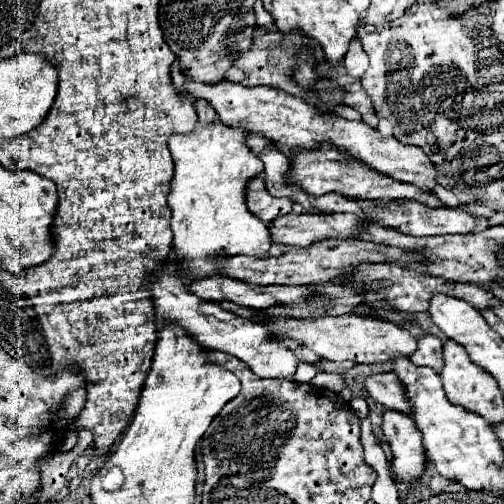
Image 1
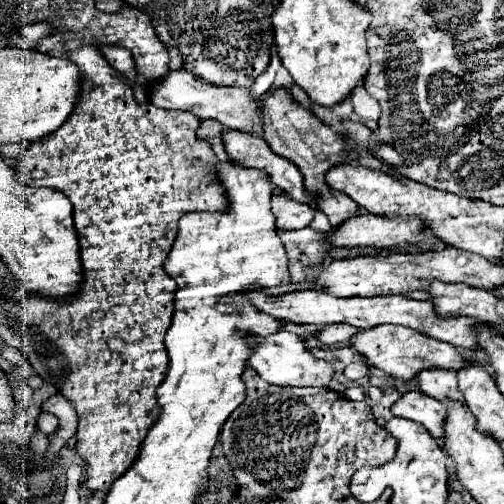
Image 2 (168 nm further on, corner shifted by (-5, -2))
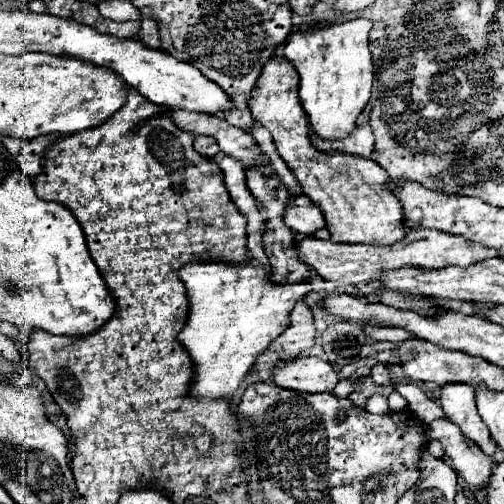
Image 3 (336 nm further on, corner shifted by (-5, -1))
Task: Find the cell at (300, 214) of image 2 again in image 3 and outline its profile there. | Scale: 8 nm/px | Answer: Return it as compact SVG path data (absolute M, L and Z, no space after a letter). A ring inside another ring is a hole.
M297 196L289 200L287 212L285 212L285 224L305 236L313 236L319 228L325 228L325 216L319 210L319 206L315 206L311 200L307 200L307 196Z

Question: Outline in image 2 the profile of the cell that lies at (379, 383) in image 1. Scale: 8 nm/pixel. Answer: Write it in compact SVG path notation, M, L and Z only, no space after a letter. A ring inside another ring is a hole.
M421 391L403 393L393 403L393 417L411 419L425 425L435 439L439 439L439 433L443 433L443 405Z

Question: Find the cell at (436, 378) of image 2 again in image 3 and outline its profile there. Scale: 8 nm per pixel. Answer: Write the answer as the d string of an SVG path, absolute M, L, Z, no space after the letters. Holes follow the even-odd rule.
M447 384L441 390L441 408L447 418L459 426L461 434L477 444L487 456L495 454L495 440L489 434L489 428L483 424L475 406L475 388L469 384Z

